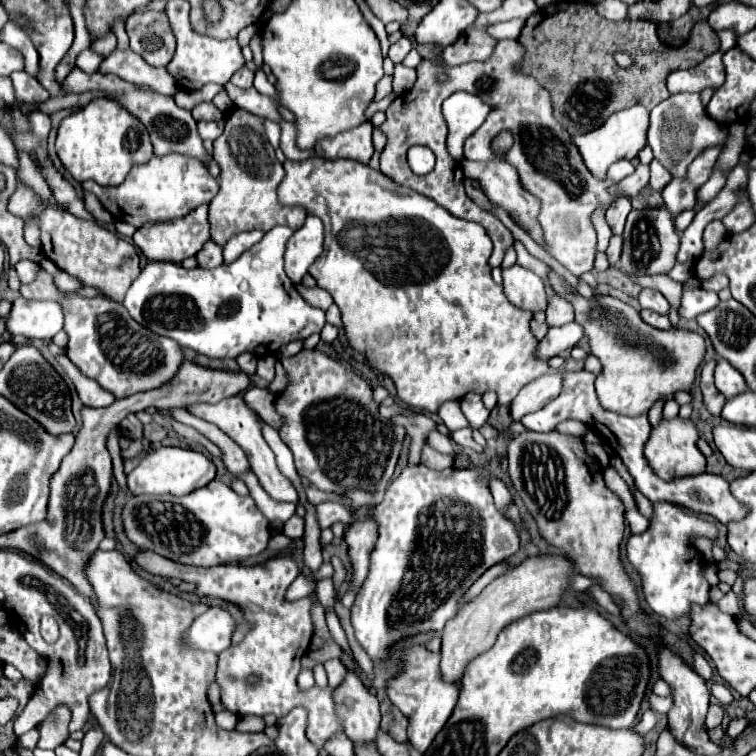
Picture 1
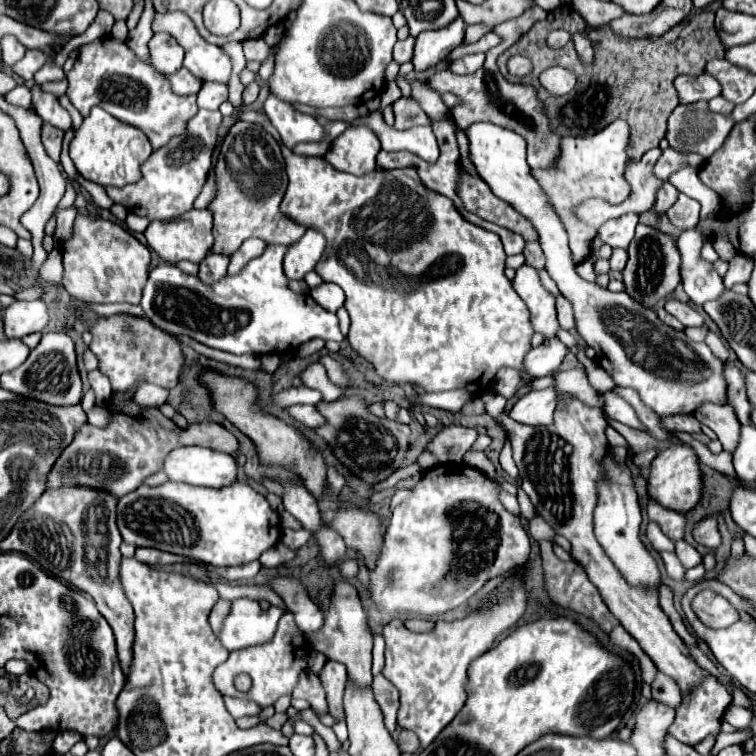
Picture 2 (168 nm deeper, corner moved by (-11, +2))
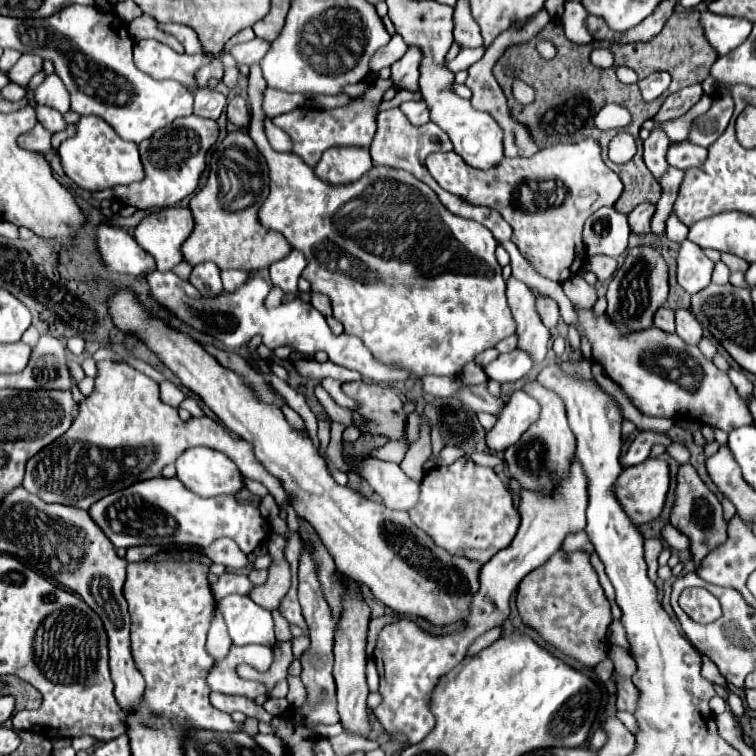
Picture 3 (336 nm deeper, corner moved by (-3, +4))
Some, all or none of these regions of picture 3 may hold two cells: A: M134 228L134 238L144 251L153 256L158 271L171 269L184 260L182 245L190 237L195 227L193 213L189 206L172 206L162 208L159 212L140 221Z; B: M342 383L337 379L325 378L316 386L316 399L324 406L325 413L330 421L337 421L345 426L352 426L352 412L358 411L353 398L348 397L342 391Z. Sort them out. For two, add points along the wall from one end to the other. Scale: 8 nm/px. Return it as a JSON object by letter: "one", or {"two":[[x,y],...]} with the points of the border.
{"A":"one","B":{"two":[[321,384],[322,388],[340,406],[348,407],[352,411]]}}

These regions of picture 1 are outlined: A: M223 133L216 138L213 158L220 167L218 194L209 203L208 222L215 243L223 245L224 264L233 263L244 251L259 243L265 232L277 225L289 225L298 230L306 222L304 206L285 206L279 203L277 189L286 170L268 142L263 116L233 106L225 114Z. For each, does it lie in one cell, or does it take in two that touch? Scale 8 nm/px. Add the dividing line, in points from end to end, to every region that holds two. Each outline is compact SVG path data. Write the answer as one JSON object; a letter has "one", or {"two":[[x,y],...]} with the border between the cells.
{"A":{"two":[[265,231],[253,228],[237,232],[230,236],[223,246]]}}

